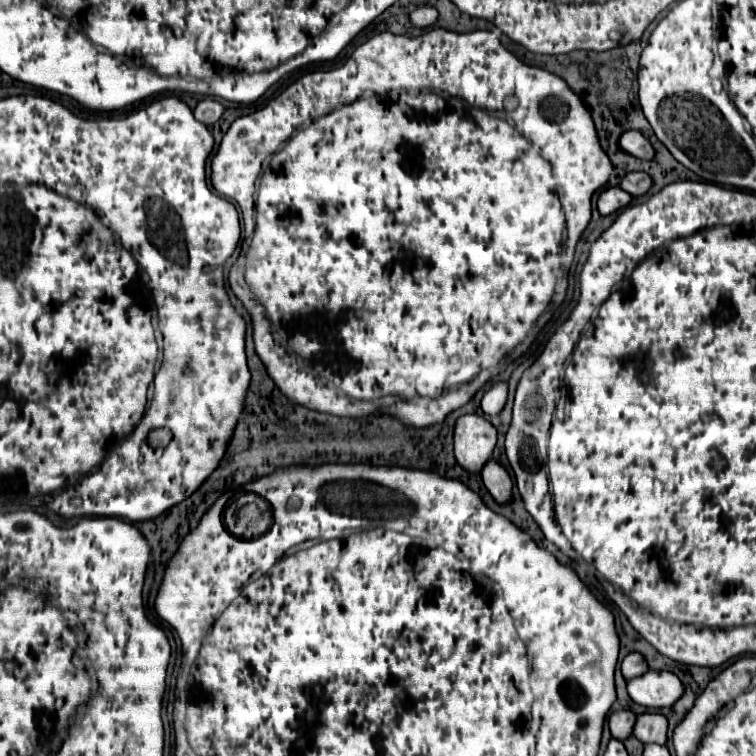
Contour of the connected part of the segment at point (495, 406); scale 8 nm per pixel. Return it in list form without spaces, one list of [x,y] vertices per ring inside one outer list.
[[[496,382],[482,398],[482,410],[486,416],[498,416],[506,404],[508,388],[504,382]]]

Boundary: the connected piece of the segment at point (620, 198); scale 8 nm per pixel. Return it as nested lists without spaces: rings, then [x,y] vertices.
[[[616,186],[616,188],[608,188],[600,194],[598,210],[602,216],[608,216],[608,214],[614,214],[614,212],[626,208],[630,202],[632,202],[632,196]]]

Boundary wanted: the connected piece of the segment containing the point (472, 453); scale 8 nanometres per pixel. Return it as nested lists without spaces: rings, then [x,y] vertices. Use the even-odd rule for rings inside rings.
[[[476,414],[458,418],[454,430],[454,456],[464,470],[480,474],[484,464],[492,458],[494,448],[496,428],[490,420]]]

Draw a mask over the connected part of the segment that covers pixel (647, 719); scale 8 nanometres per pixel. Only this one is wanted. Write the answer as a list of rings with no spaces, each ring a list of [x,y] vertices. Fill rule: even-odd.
[[[656,712],[640,714],[634,726],[634,736],[644,744],[666,744],[668,742],[668,718]]]

